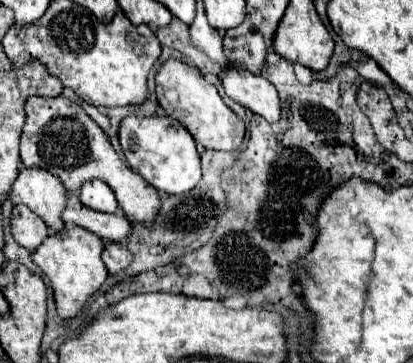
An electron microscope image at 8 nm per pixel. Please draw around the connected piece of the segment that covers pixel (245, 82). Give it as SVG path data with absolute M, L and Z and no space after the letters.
M226 66L222 76L222 86L226 96L268 122L278 122L282 118L280 96L272 82L262 76L254 76L248 70L238 70L238 66Z

